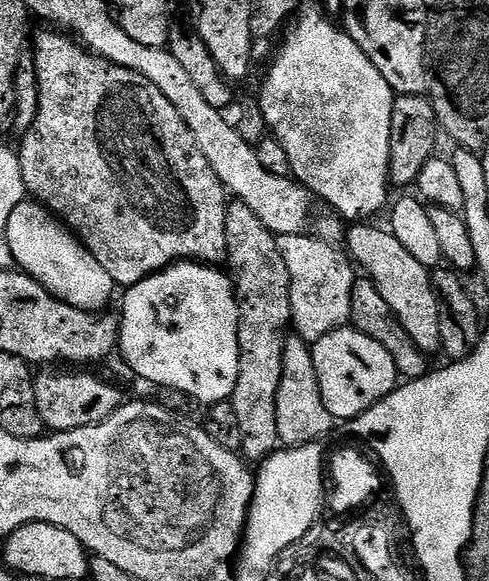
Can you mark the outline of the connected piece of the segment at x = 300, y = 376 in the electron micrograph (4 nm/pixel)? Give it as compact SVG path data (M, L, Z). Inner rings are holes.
M297 336L287 337L284 344L284 368L280 376L280 388L276 392L276 432L283 447L303 446L322 438L335 429L336 420L320 396L320 380L316 376L316 364L311 343Z

